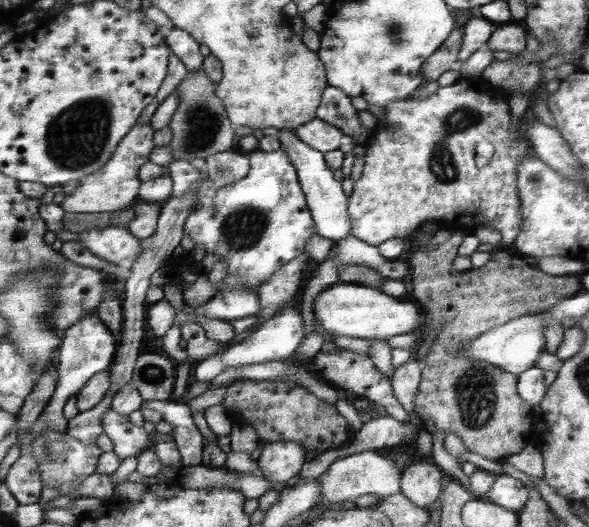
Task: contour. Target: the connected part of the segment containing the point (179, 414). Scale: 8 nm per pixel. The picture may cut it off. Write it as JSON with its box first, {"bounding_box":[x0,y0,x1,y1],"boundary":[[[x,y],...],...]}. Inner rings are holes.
{"bounding_box":[141,399,202,467],"boundary":[[[169,399],[143,400],[141,408],[158,411],[161,420],[171,426],[169,439],[174,442],[184,467],[200,465],[202,462],[202,435],[194,424],[191,412],[185,401]]]}

